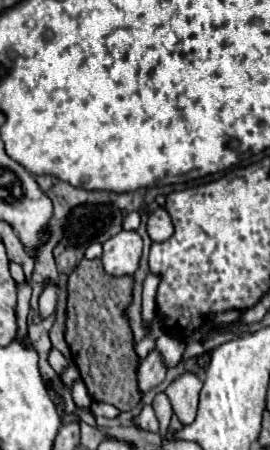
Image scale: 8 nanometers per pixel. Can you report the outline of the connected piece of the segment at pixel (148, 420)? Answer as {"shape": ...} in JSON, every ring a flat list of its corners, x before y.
{"shape":[[146,404,142,408,142,412,138,414,136,426,140,426,142,430,148,430,148,432,158,432,158,418,156,418,156,414,154,414,150,404]]}

